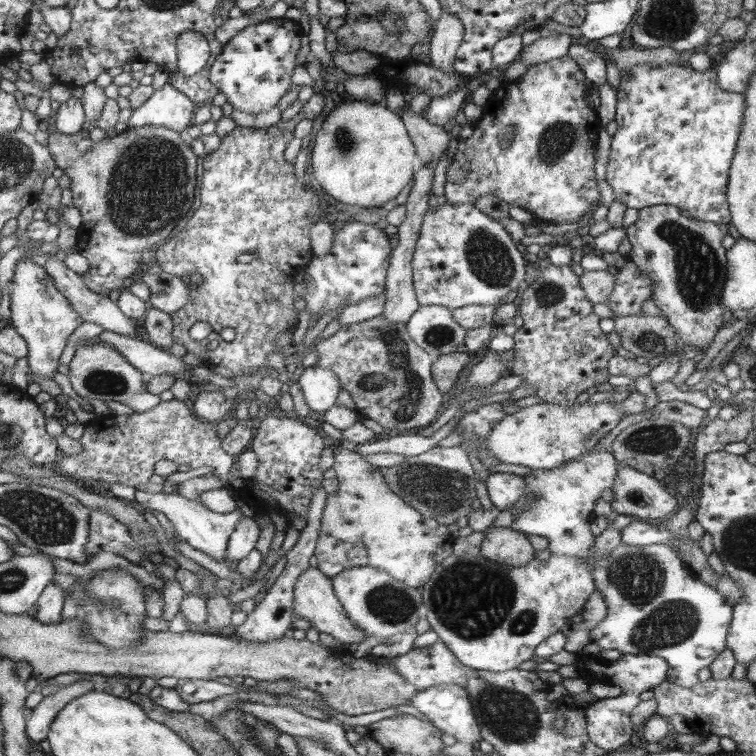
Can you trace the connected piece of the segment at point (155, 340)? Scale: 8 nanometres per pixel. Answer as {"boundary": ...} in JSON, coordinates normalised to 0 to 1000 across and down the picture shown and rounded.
{"boundary":[[[201,405],[185,426],[190,447],[209,462],[225,463],[228,459],[228,431],[226,417]]]}

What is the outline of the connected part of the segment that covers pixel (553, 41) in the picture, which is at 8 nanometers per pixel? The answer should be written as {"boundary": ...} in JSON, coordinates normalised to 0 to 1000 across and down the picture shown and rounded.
{"boundary":[[[749,44],[728,45],[714,49],[701,60],[693,60],[685,79],[692,79],[696,87],[725,82],[750,73],[757,58],[757,49]]]}

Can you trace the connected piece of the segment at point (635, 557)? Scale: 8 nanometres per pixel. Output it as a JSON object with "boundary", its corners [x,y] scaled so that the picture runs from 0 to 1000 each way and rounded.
{"boundary":[[[865,717],[861,721],[829,721],[821,718],[806,734],[791,737],[788,747],[783,754],[784,765],[787,766],[787,775],[798,786],[800,799],[803,802],[803,816],[792,823],[780,837],[780,849],[787,849],[796,856],[796,860],[819,860],[824,865],[833,864],[840,866],[860,866],[878,870],[885,876],[885,892],[881,896],[884,902],[903,907],[905,910],[915,910],[923,905],[926,899],[926,889],[937,886],[937,881],[948,873],[950,868],[963,854],[964,827],[970,820],[970,802],[964,799],[964,794],[959,791],[954,782],[946,780],[943,775],[937,775],[927,766],[923,766],[907,749],[902,738],[897,734],[894,728],[886,721],[880,721],[874,717]]]}

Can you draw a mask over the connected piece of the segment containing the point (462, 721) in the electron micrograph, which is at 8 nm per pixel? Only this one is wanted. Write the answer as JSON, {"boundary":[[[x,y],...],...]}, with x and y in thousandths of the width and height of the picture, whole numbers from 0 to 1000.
{"boundary":[[[577,905],[561,914],[553,914],[545,923],[544,931],[566,948],[566,952],[578,960],[587,974],[598,971],[608,981],[632,981],[635,974],[635,954],[626,939],[624,925],[619,913],[604,905]]]}

